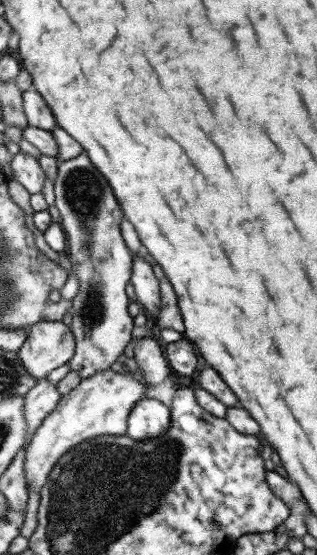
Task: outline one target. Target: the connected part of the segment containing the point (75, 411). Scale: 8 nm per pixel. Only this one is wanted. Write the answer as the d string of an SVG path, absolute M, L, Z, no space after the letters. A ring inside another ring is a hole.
M108 367L104 371L80 380L66 395L62 395L56 407L42 419L34 435L28 439L28 445L24 447L26 448L26 455L24 455L26 489L40 491L52 466L70 448L96 436L124 435L128 413L136 401L144 398L146 387L149 387L149 384L144 381L138 369L117 373Z

